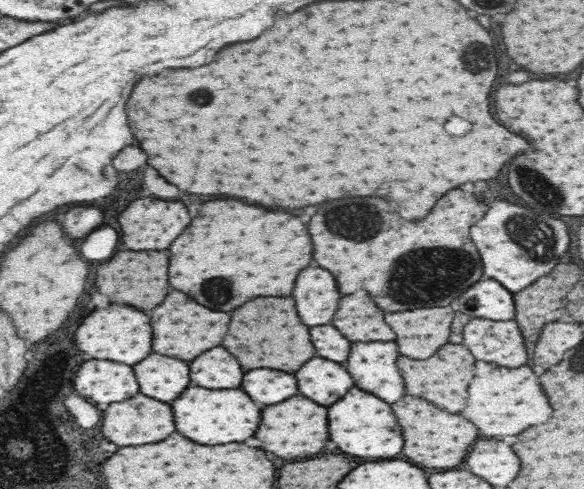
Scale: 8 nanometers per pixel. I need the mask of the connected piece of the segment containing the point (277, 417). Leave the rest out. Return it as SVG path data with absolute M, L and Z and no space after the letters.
M295 395L283 403L269 405L261 411L261 423L255 431L255 439L259 439L261 449L275 453L283 459L297 459L297 457L311 457L323 451L329 435L325 423L325 407Z

